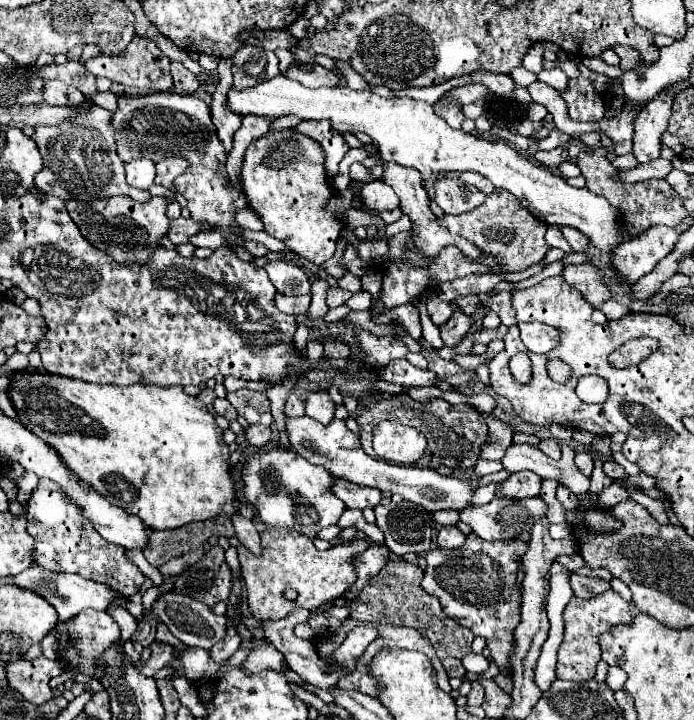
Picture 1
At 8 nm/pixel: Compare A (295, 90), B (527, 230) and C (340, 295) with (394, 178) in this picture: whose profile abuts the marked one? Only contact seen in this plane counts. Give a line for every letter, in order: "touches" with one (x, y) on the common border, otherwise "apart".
A: touches (415, 171)
B: touches (467, 240)
C: apart

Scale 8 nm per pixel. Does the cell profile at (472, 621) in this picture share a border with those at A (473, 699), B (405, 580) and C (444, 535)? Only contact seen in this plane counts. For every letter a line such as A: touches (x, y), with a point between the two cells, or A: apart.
A: apart
B: touches (441, 606)
C: touches (453, 548)

